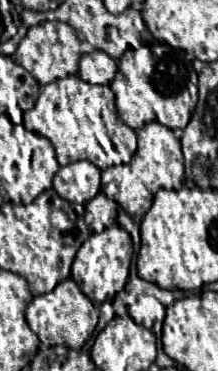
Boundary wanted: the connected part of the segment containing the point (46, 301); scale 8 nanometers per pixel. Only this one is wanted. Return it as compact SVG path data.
M73 279L61 281L53 291L37 295L27 307L27 323L37 333L41 344L47 347L65 345L71 349L81 349L83 343L93 335L99 319L99 309L89 301L77 287Z

